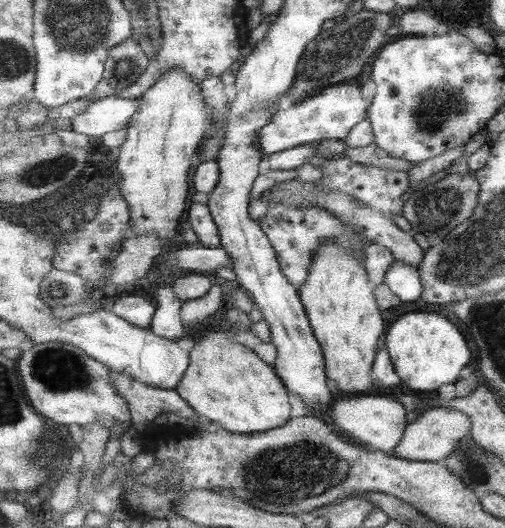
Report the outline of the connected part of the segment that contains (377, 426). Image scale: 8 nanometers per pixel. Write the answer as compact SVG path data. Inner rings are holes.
M357 397L357 399L343 399L339 403L333 403L333 415L330 420L334 427L343 434L351 437L355 442L365 446L375 446L380 450L393 453L404 440L406 431L414 420L415 414L411 414L401 401L389 399L389 397Z

